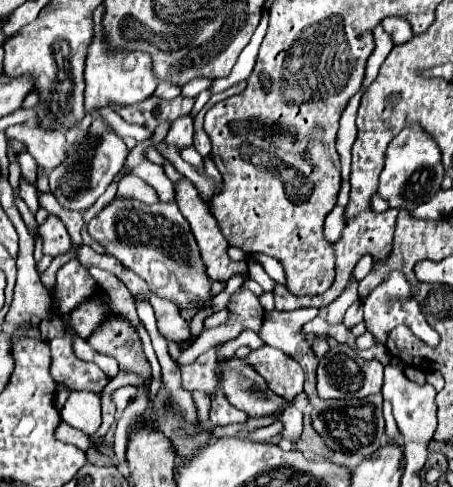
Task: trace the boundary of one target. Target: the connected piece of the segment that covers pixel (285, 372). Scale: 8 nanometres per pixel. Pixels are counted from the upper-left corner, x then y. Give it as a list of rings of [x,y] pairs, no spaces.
[[[262,345],[246,357],[246,363],[250,363],[268,381],[270,389],[276,395],[292,401],[296,393],[302,391],[304,373],[300,365],[296,361],[290,361],[290,357],[278,349]]]

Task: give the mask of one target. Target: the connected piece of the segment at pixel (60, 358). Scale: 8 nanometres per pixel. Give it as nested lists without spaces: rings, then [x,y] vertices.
[[[70,337],[52,339],[50,353],[52,353],[50,373],[58,383],[64,381],[72,389],[88,389],[94,393],[100,393],[106,387],[108,379],[96,365],[76,359]]]

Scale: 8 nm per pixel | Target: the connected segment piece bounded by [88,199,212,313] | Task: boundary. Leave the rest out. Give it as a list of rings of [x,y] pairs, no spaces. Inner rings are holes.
[[[116,199],[88,225],[90,237],[100,243],[108,255],[116,257],[122,265],[140,275],[150,291],[162,299],[172,301],[176,307],[196,307],[198,313],[210,311],[210,279],[206,265],[200,257],[198,243],[190,231],[188,221],[176,203],[144,205],[140,201]]]

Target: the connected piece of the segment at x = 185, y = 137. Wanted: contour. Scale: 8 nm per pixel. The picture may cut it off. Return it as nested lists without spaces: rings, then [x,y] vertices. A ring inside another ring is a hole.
[[[186,115],[186,117],[176,119],[168,135],[164,137],[164,143],[176,147],[178,151],[182,151],[184,147],[190,147],[192,145],[192,117]]]

